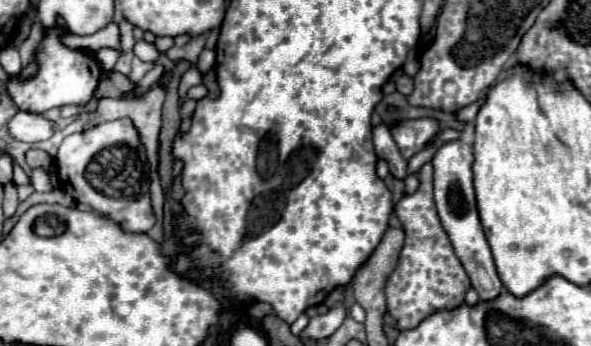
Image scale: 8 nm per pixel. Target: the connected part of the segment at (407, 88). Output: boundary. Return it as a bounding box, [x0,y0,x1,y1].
[393,71,414,95]

